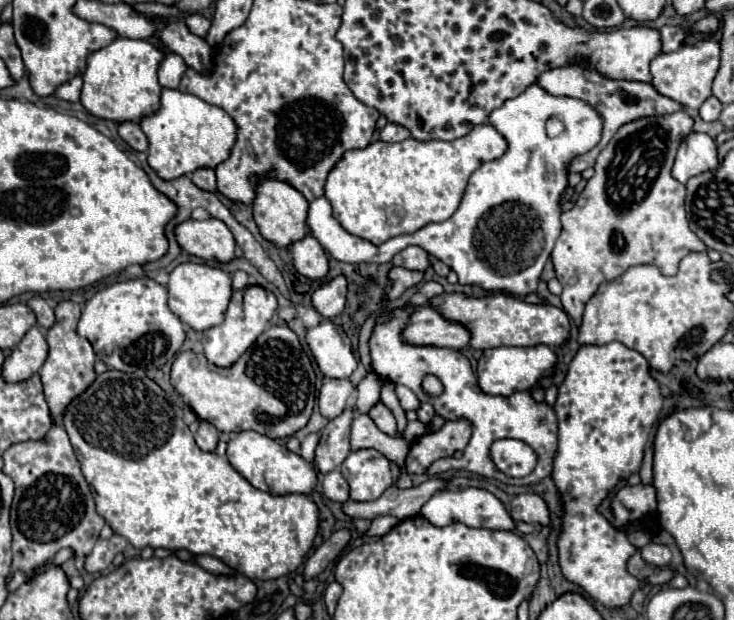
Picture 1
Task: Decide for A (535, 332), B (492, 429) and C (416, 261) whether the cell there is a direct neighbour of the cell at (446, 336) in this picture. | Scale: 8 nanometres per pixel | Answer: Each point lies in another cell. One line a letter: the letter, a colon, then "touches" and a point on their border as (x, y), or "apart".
A: touches (453, 320)
B: touches (425, 344)
C: apart

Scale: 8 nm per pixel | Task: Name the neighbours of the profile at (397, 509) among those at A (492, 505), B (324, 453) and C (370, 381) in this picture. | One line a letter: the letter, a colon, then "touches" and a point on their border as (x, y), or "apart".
A: touches (430, 497)
B: apart
C: apart

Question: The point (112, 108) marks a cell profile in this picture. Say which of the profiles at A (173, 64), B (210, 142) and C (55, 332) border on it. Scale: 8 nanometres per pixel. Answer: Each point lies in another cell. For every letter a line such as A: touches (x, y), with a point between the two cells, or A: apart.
A: touches (159, 62)
B: touches (156, 111)
C: apart

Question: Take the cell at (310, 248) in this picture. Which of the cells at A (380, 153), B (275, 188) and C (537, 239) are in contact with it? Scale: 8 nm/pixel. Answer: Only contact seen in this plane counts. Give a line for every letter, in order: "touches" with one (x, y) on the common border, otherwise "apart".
A: apart
B: touches (298, 240)
C: touches (319, 243)

